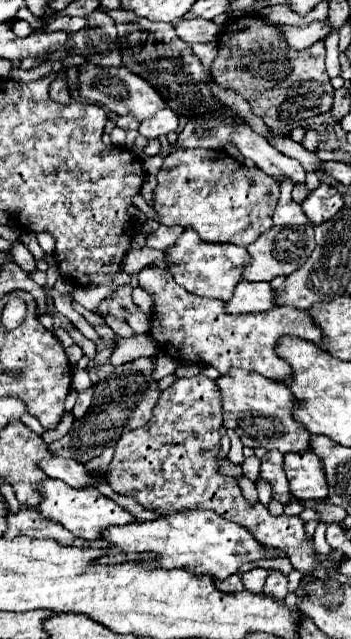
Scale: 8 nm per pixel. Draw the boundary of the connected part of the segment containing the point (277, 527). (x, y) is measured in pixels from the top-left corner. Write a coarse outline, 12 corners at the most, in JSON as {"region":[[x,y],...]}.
{"region":[[177,379],[107,483],[159,515],[211,509],[323,567],[297,515],[219,473],[219,387]]}

